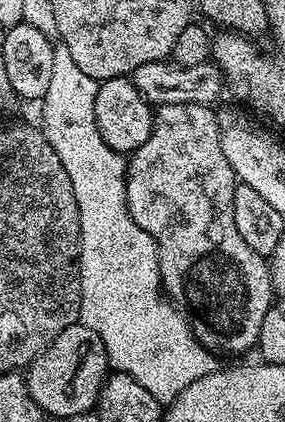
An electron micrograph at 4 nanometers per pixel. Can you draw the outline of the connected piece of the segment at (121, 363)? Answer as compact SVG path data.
M61 42L54 44L52 78L48 81L48 90L42 95L40 101L40 107L42 107L40 127L42 133L48 138L52 150L56 150L56 155L59 156L64 170L68 170L68 178L72 182L72 194L76 194L76 198L78 199L78 213L80 214L78 269L80 270L80 278L82 279L82 301L80 302L80 314L78 318L84 326L88 326L88 330L93 330L94 333L100 336L100 342L104 342L104 350L108 354L110 367L113 371L123 372L132 378L136 378L136 382L140 382L140 386L144 386L144 390L148 390L148 394L152 394L152 398L156 398L164 406L169 406L184 389L192 386L192 382L196 382L196 378L204 378L208 374L219 371L219 357L215 353L209 352L205 346L194 339L194 332L190 329L187 317L161 291L155 290L150 296L149 290L146 289L145 272L154 274L158 271L158 247L154 239L147 232L140 230L140 226L136 226L136 222L126 205L127 157L123 153L112 150L108 146L108 142L104 142L104 138L100 138L100 130L96 130L96 90L98 89L98 85L99 81L88 78L88 74L84 74L84 70L80 70L80 66L76 66L76 61L72 59L72 54L68 54L68 46L64 46Z

